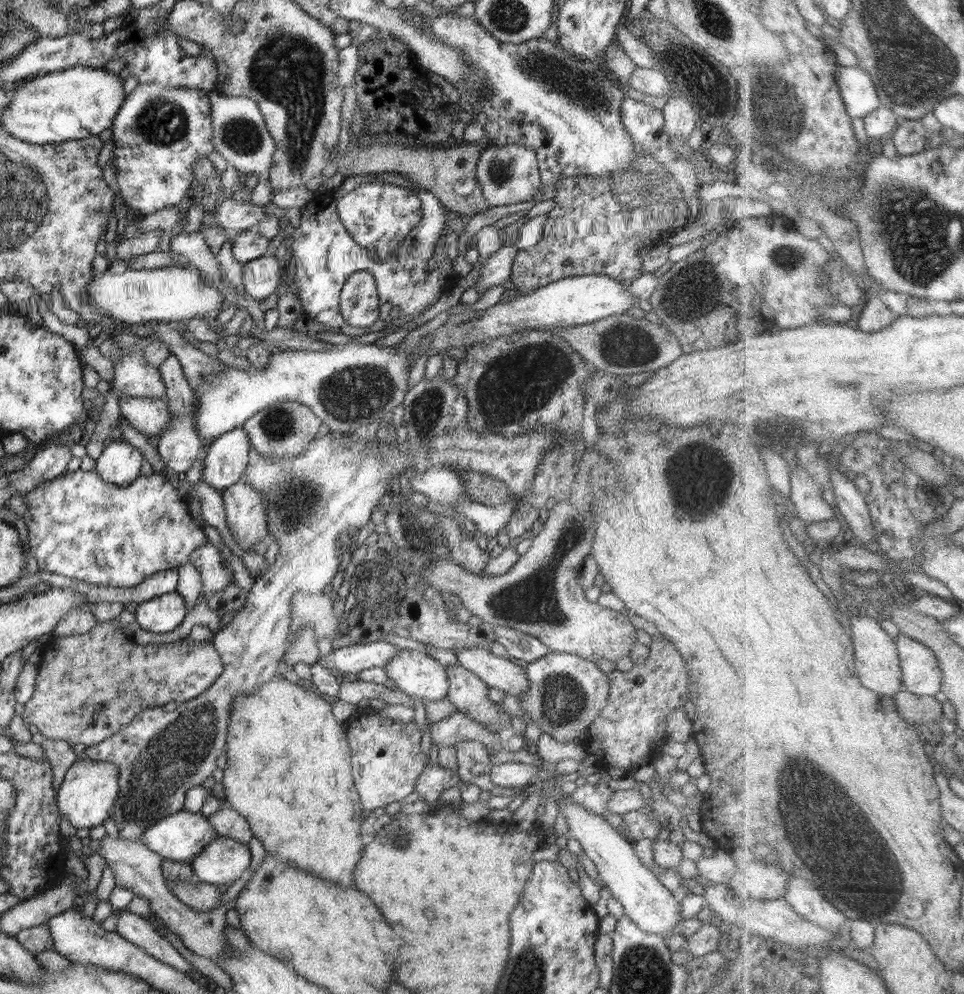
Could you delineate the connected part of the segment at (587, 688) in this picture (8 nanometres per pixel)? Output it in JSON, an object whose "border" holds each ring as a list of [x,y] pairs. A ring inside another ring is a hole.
{"border":[[[550,652],[526,665],[529,682],[521,706],[526,717],[534,721],[543,734],[560,743],[571,743],[586,733],[598,713],[606,707],[609,695],[609,678],[595,662],[578,655]]]}

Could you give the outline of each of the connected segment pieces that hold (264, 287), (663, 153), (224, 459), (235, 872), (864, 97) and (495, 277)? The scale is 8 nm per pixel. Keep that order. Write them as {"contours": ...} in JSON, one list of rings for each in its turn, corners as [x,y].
{"contours":[[[[272,253],[244,263],[241,275],[244,292],[259,302],[278,293],[284,283],[278,276],[278,270],[279,261]]],[[[626,96],[621,104],[621,121],[636,146],[652,153],[659,163],[670,166],[674,159],[680,157],[670,146],[660,109]]],[[[244,428],[234,429],[213,438],[209,446],[204,453],[202,481],[222,491],[242,480],[251,450]]],[[[219,836],[202,849],[190,862],[196,879],[212,885],[231,885],[248,875],[250,868],[248,846],[232,838]]],[[[842,66],[837,72],[837,79],[853,118],[865,119],[883,105],[879,86],[870,71],[860,66]]],[[[516,246],[502,247],[482,264],[481,276],[473,286],[478,292],[486,292],[494,286],[500,286],[511,280],[515,257],[518,255]]]]}

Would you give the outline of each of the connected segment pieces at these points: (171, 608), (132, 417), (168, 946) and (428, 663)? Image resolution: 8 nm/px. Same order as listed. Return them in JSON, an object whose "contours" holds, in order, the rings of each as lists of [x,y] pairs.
{"contours":[[[[172,592],[140,603],[134,616],[142,630],[162,634],[178,628],[187,612],[182,596]]],[[[120,395],[119,409],[121,415],[128,420],[130,426],[140,431],[151,444],[156,444],[156,438],[161,437],[169,425],[169,404],[165,398],[142,398]]],[[[124,909],[120,917],[117,918],[117,933],[132,944],[138,945],[138,948],[156,960],[169,964],[178,972],[189,977],[202,974],[184,956],[180,955],[172,943],[165,939],[143,916]]],[[[401,649],[383,668],[387,677],[399,686],[400,692],[424,701],[447,696],[449,682],[446,667],[426,653]]]]}

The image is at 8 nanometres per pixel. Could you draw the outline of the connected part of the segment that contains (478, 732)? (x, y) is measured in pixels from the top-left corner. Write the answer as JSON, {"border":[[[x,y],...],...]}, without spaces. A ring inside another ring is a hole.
{"border":[[[456,712],[440,722],[430,723],[430,740],[434,748],[440,749],[446,746],[454,746],[460,740],[474,740],[482,742],[491,755],[503,751],[506,736],[493,734],[488,728],[469,719],[464,714]]]}

